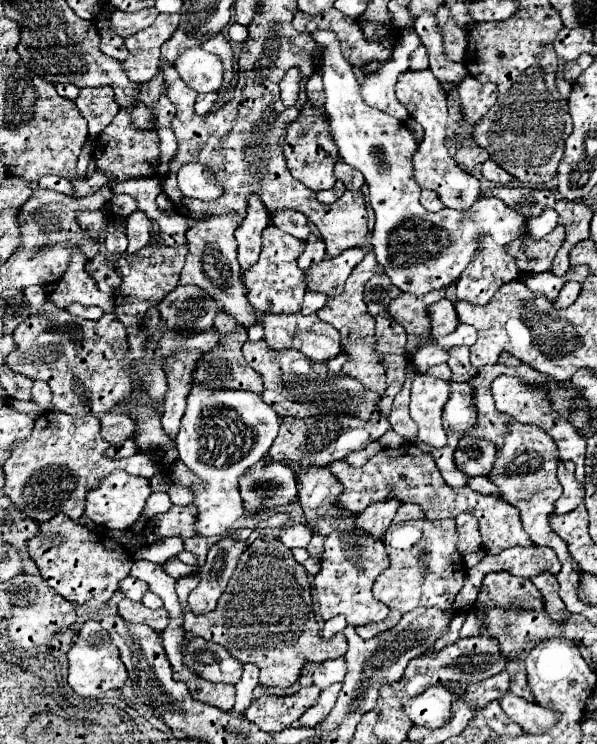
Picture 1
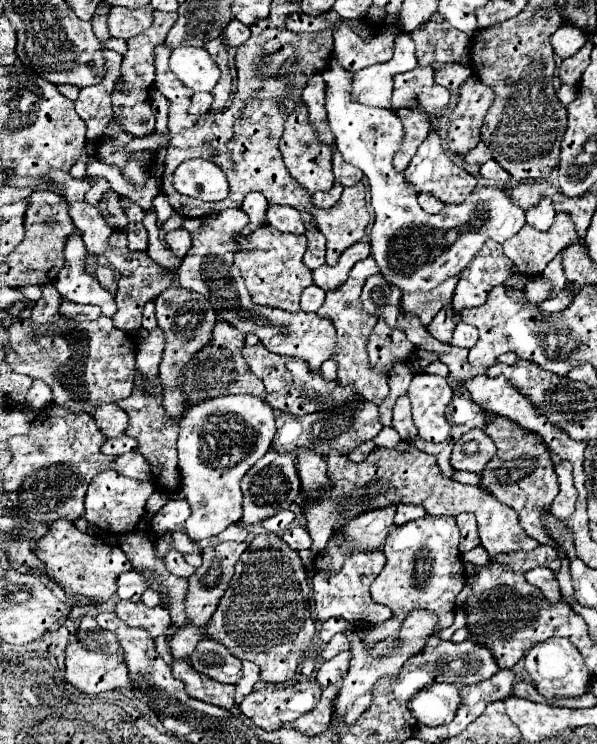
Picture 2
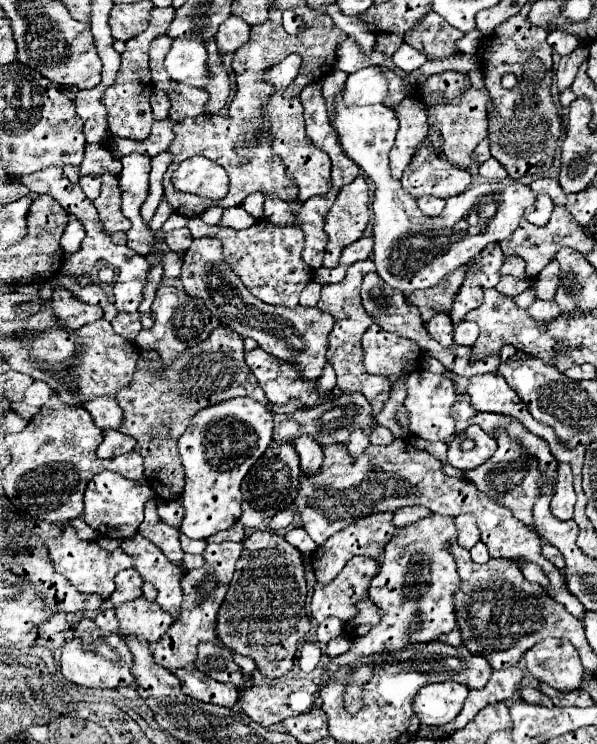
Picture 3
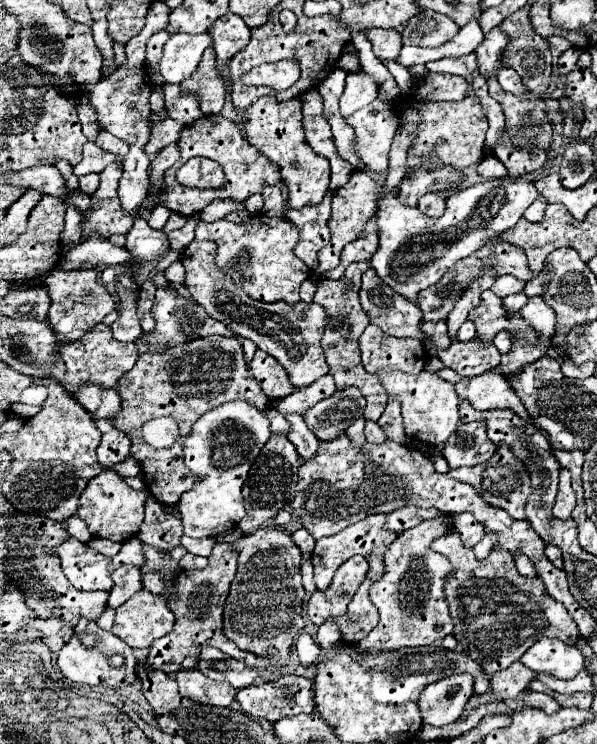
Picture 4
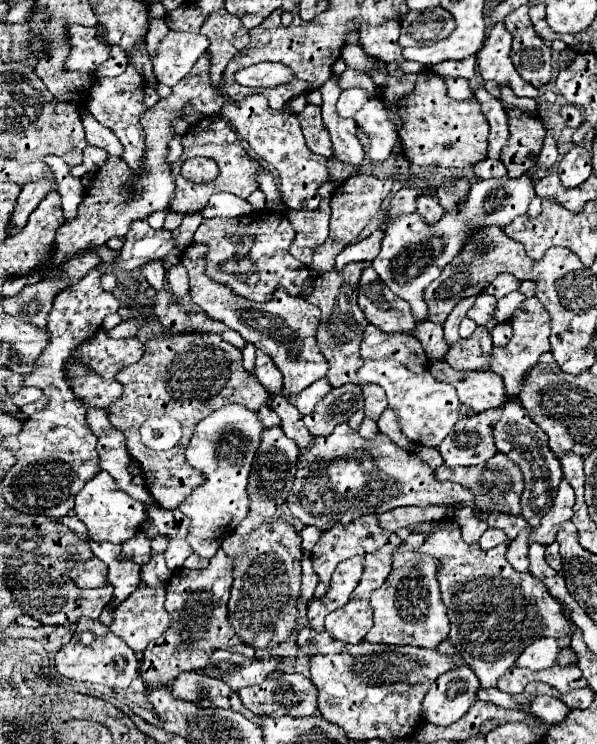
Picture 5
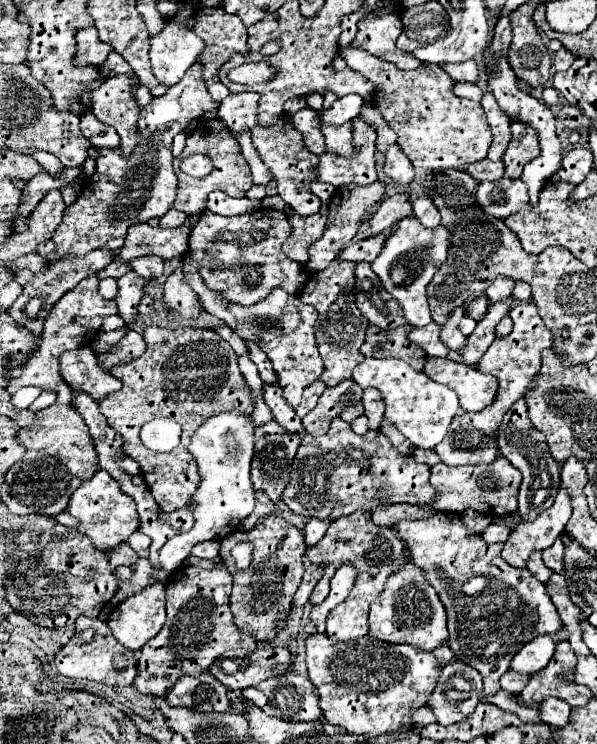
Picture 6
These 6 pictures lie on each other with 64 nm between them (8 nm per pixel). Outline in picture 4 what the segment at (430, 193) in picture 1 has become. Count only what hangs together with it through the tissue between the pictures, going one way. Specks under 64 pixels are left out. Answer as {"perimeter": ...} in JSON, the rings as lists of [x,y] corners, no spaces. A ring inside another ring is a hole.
{"perimeter":[[[428,194],[428,196],[422,196],[418,200],[418,208],[422,214],[430,216],[430,218],[440,218],[444,208],[446,208],[446,196],[442,194]]]}

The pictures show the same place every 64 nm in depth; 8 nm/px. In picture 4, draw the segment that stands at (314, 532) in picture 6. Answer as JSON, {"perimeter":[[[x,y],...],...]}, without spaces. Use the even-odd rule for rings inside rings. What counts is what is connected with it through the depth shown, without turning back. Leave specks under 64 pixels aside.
{"perimeter":[[[300,528],[300,530],[296,530],[296,532],[292,532],[292,540],[294,540],[294,544],[302,550],[302,554],[308,558],[310,554],[312,554],[312,548],[314,548],[314,538],[304,530],[304,528]]]}

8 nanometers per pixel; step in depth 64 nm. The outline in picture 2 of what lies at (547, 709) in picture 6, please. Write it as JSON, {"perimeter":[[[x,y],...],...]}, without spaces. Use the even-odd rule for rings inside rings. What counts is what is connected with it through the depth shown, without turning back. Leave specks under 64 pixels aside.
{"perimeter":[[[526,680],[514,682],[512,694],[518,696],[518,698],[526,698],[526,700],[530,700],[530,702],[546,702],[546,700],[536,692],[536,688],[534,688],[530,682],[526,682]]]}

